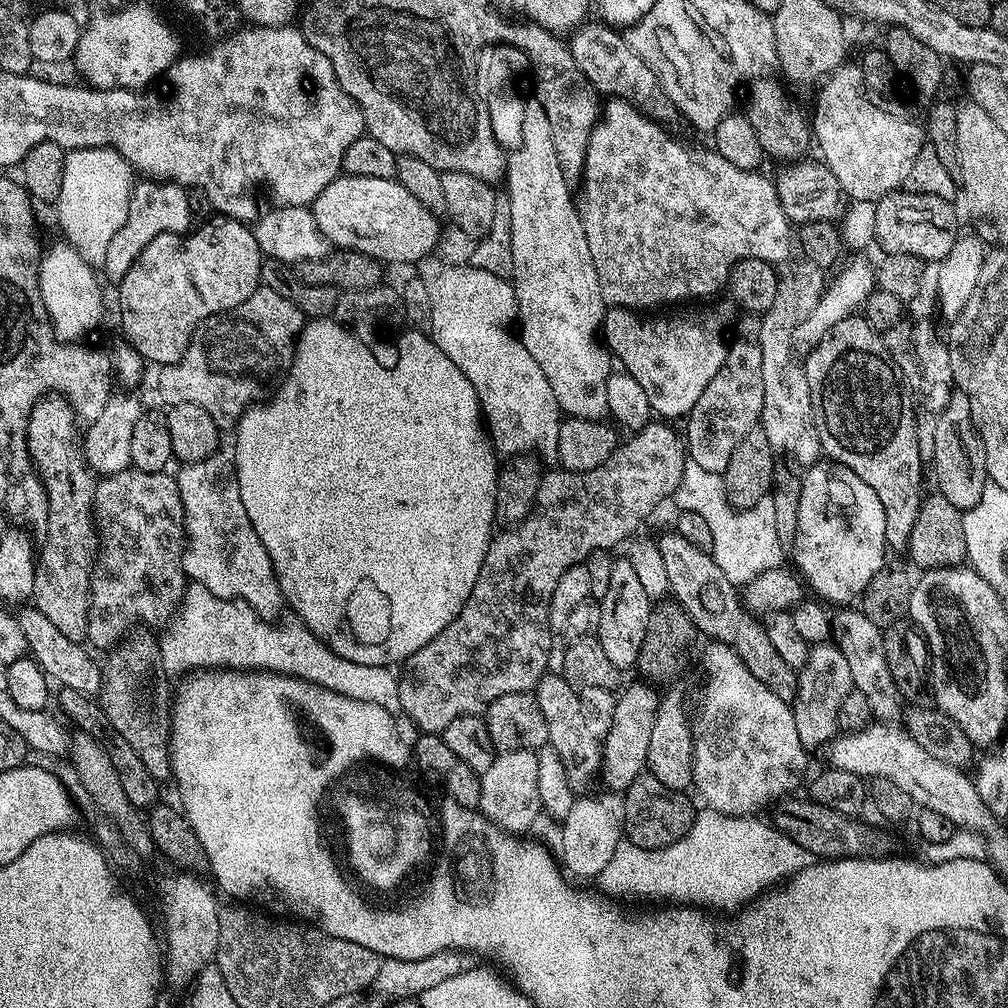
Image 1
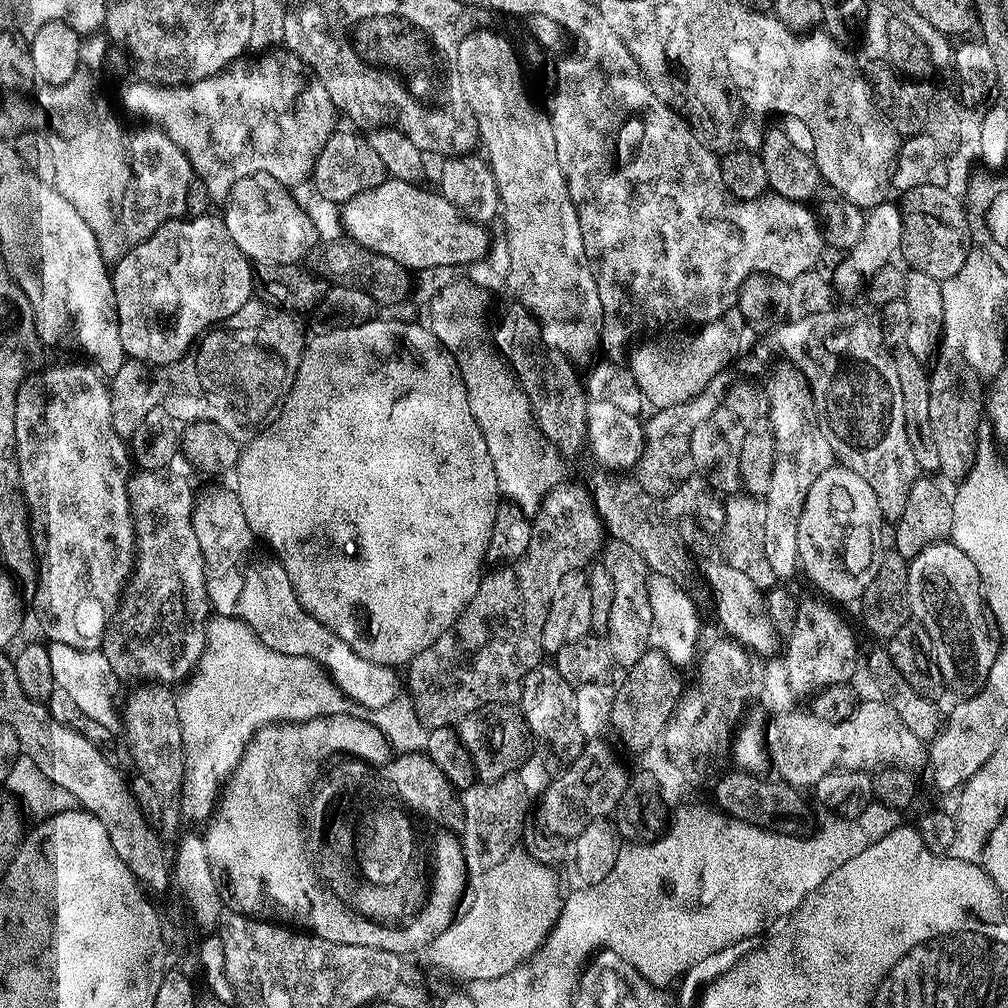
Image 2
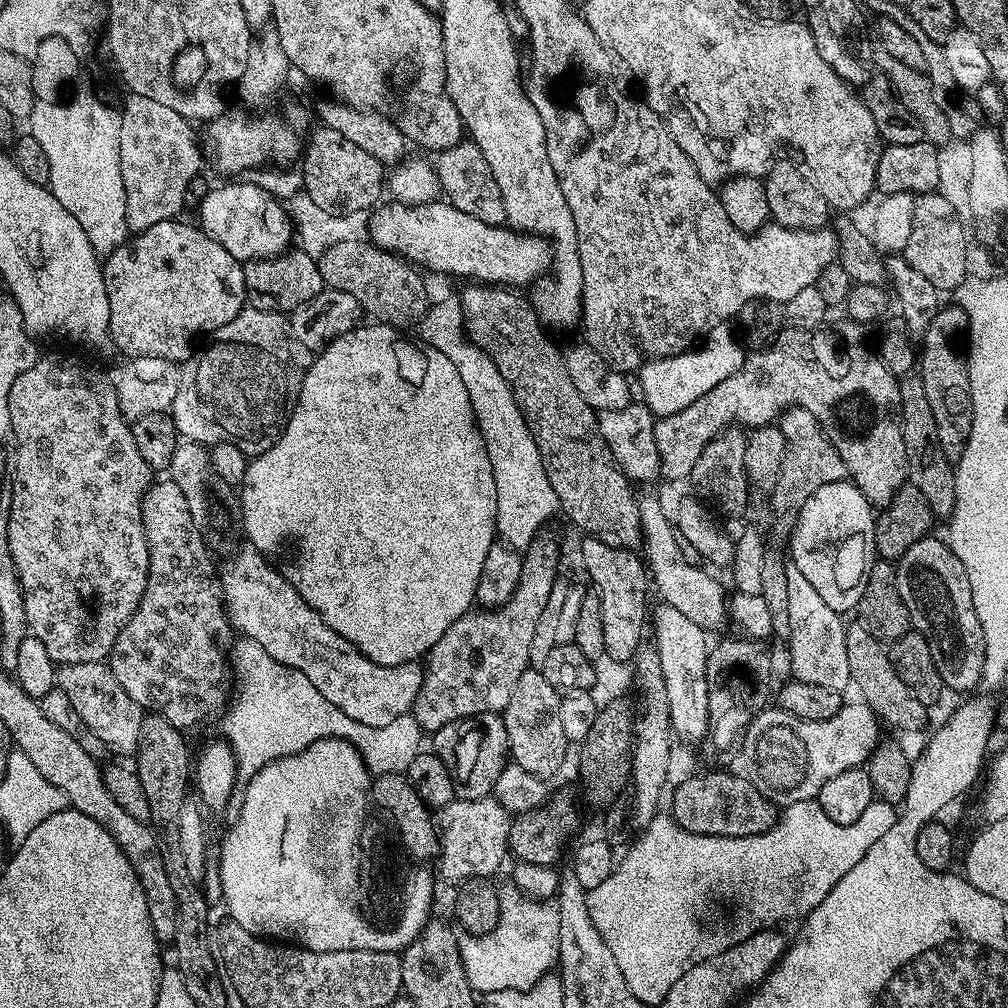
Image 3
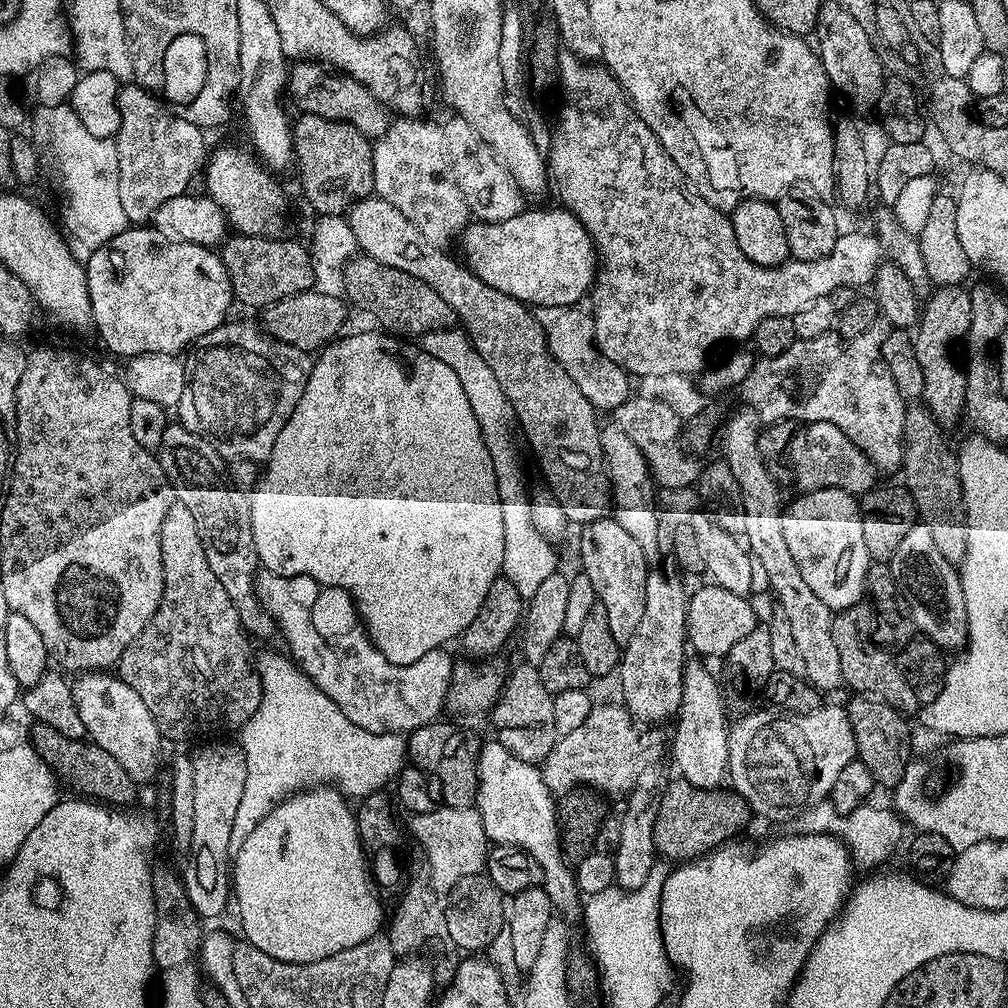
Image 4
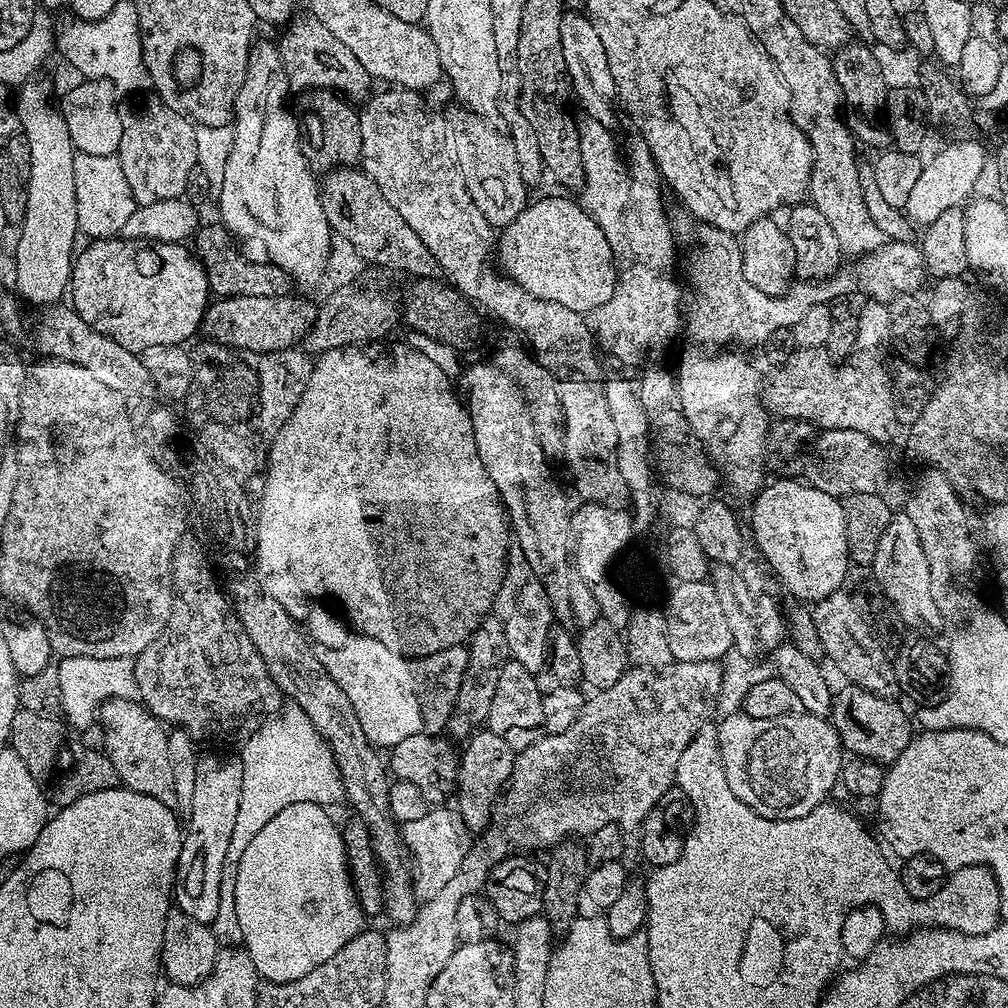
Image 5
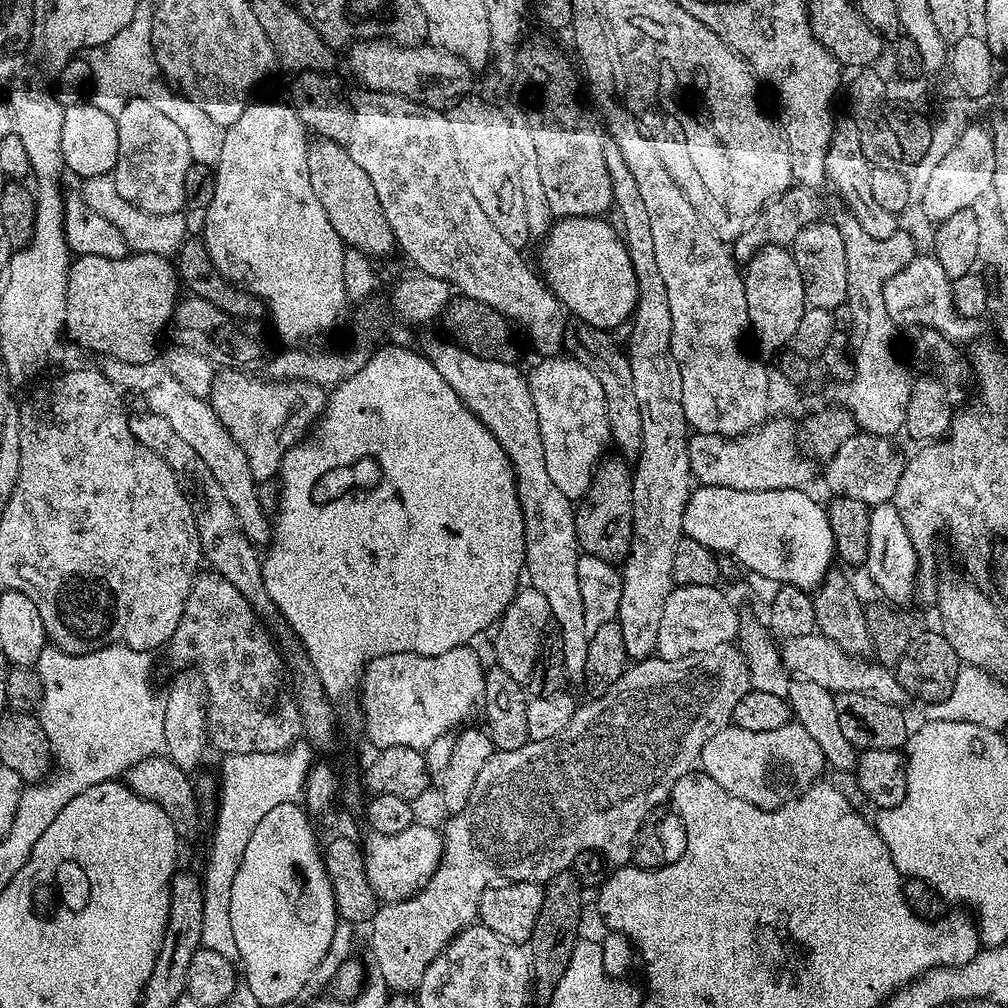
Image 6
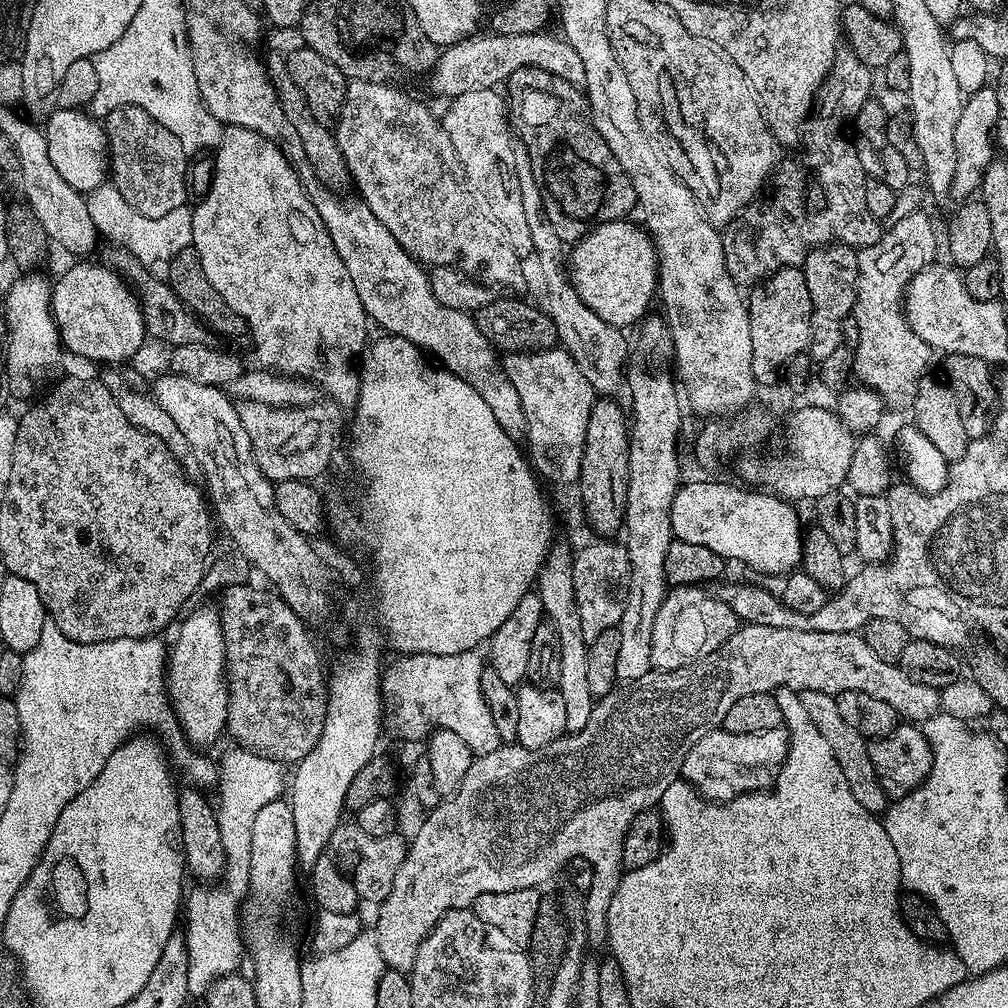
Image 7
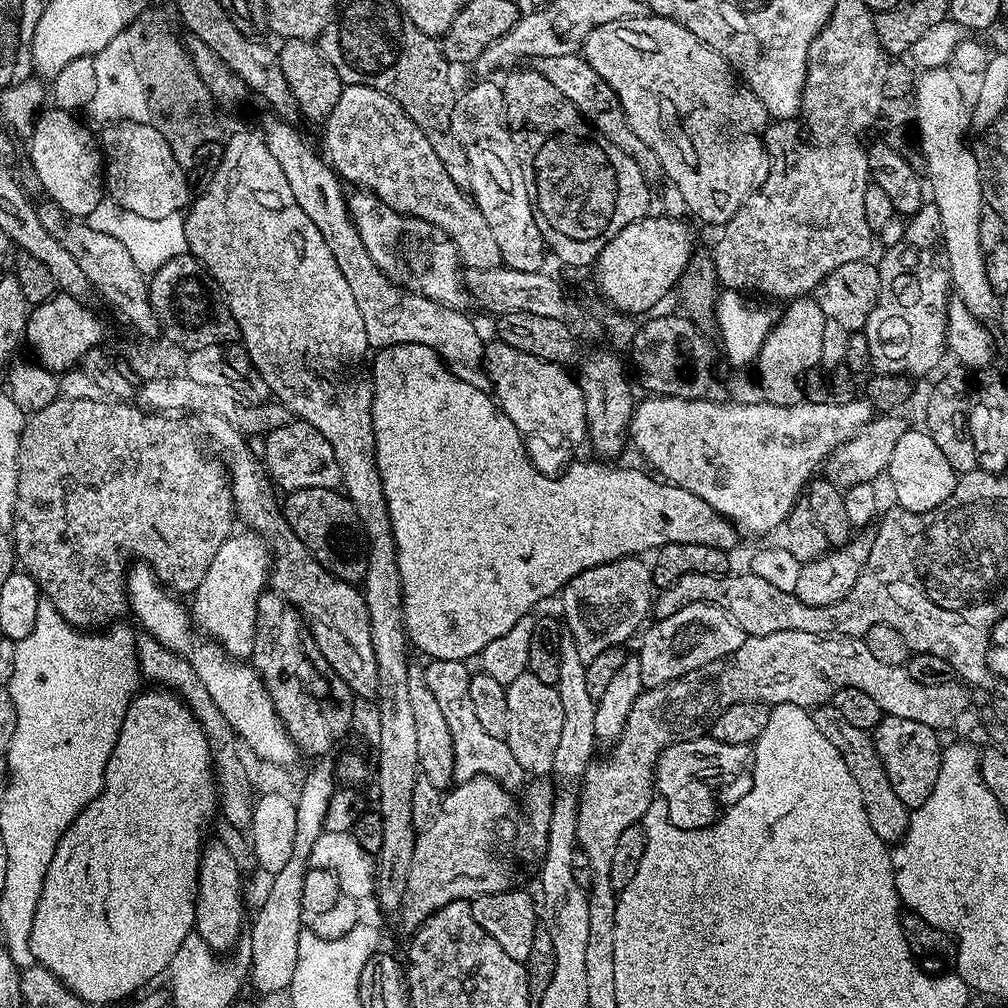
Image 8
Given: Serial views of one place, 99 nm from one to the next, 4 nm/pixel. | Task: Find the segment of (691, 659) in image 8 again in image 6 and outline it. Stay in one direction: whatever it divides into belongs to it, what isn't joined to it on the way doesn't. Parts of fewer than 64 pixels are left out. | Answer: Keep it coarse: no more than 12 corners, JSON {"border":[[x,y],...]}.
{"border":[[716,586],[673,587],[655,655],[731,644],[741,617]]}

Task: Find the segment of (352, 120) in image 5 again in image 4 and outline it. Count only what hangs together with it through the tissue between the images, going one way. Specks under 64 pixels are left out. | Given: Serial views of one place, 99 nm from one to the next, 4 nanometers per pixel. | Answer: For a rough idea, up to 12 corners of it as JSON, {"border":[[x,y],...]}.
{"border":[[318,114],[292,124],[316,216],[374,192],[373,141]]}

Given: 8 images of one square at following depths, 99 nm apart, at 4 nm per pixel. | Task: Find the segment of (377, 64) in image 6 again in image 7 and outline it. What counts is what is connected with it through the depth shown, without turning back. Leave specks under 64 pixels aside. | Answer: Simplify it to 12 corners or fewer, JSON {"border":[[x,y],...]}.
{"border":[[548,30],[449,44],[426,80],[453,98],[523,68],[568,86],[578,50]]}

